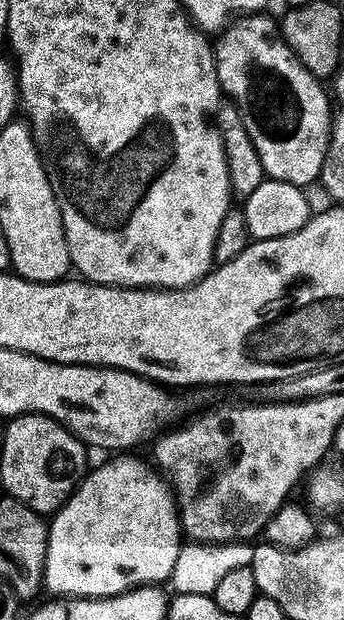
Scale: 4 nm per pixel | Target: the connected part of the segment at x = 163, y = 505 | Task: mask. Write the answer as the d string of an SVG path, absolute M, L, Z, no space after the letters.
M117 455L114 461L98 469L90 468L76 491L52 514L48 522L49 542L43 582L44 588L53 592L50 594L66 598L118 597L129 589L142 585L157 587L162 584L160 581L170 580L180 553L177 544L183 537L173 490L168 480L148 460L140 461L129 456L133 455Z

